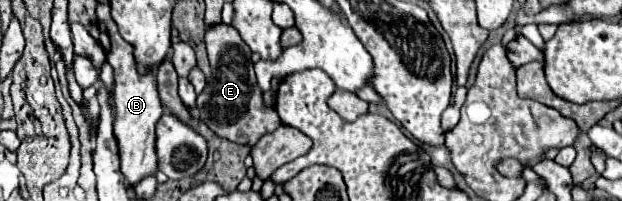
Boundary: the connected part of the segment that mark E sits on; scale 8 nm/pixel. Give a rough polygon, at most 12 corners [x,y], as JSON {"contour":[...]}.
{"contour":[[232,25],[206,31],[212,77],[198,119],[254,145],[278,125],[250,47]]}

